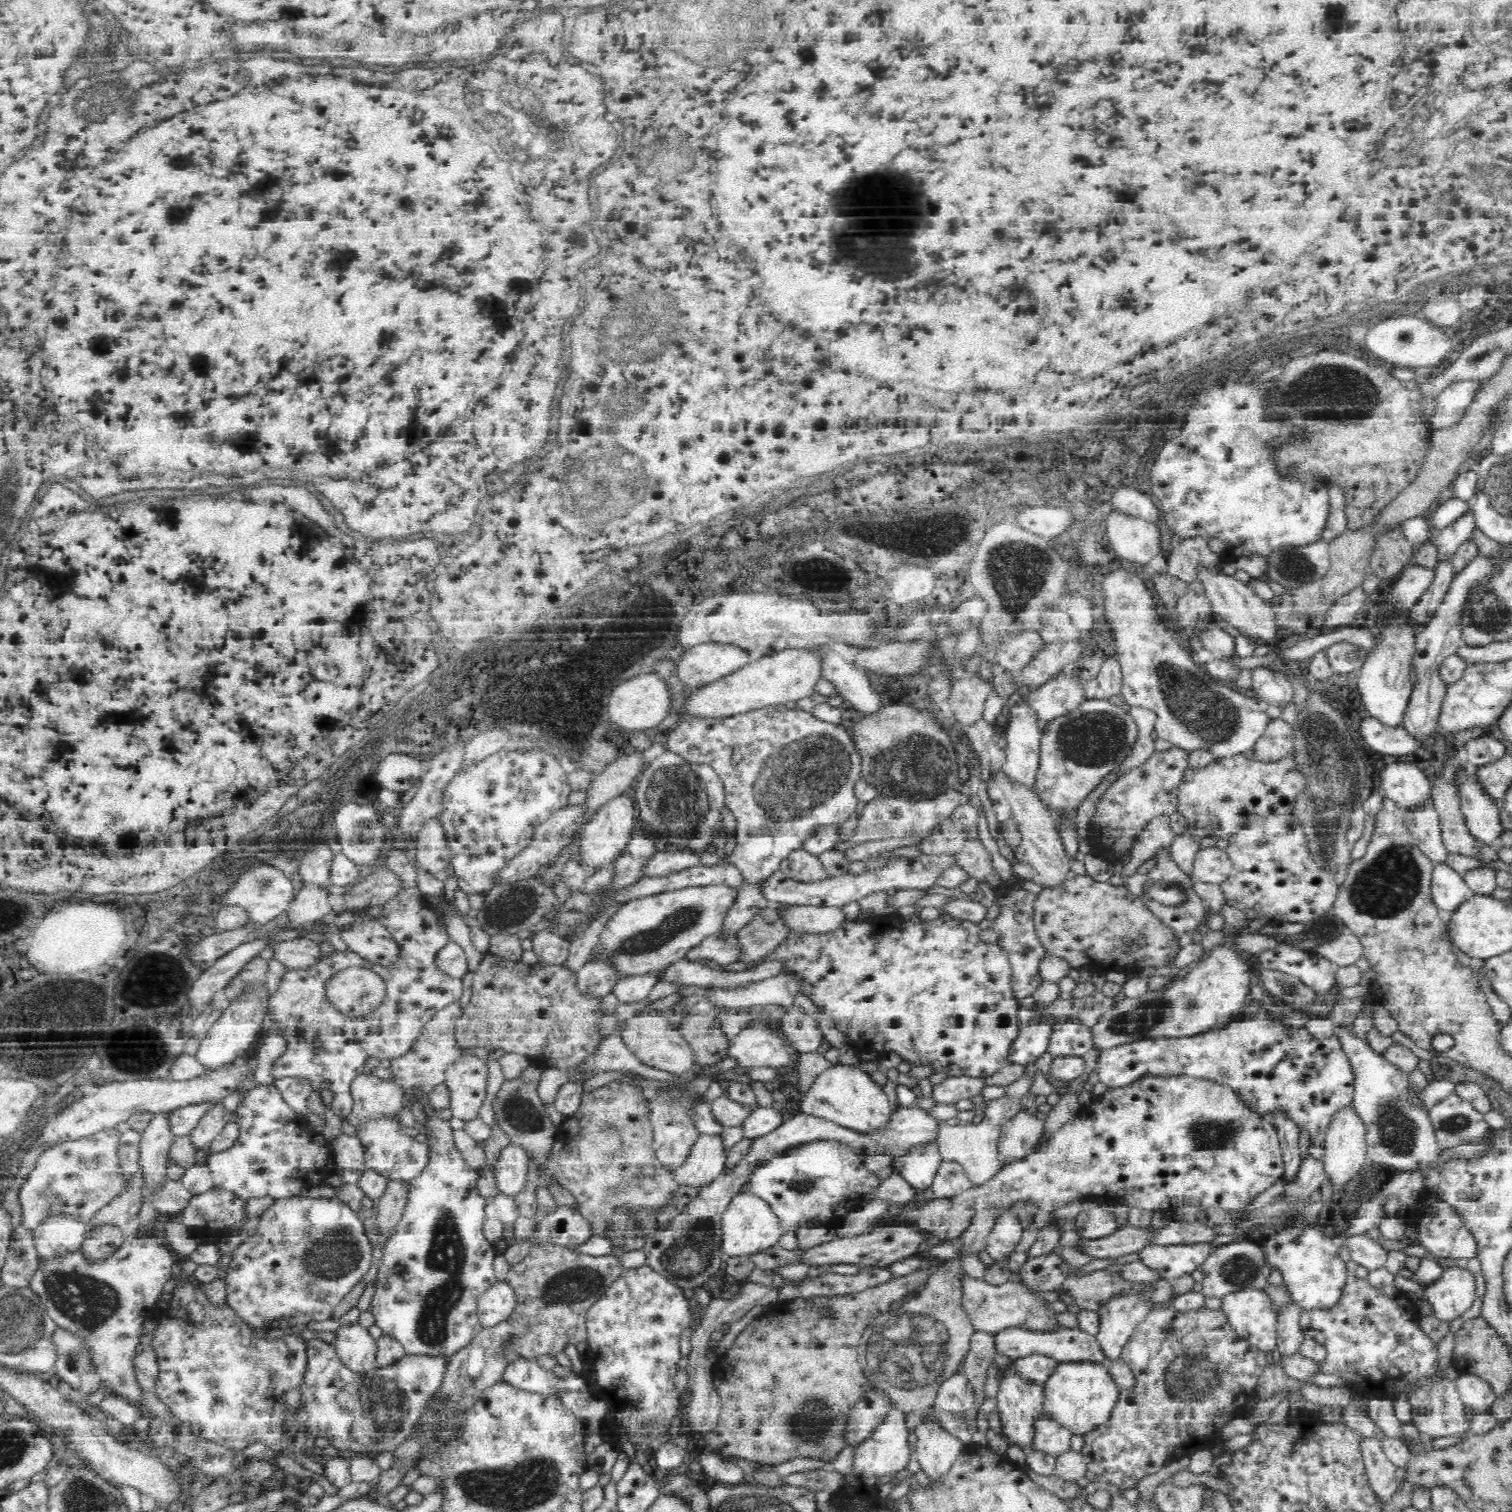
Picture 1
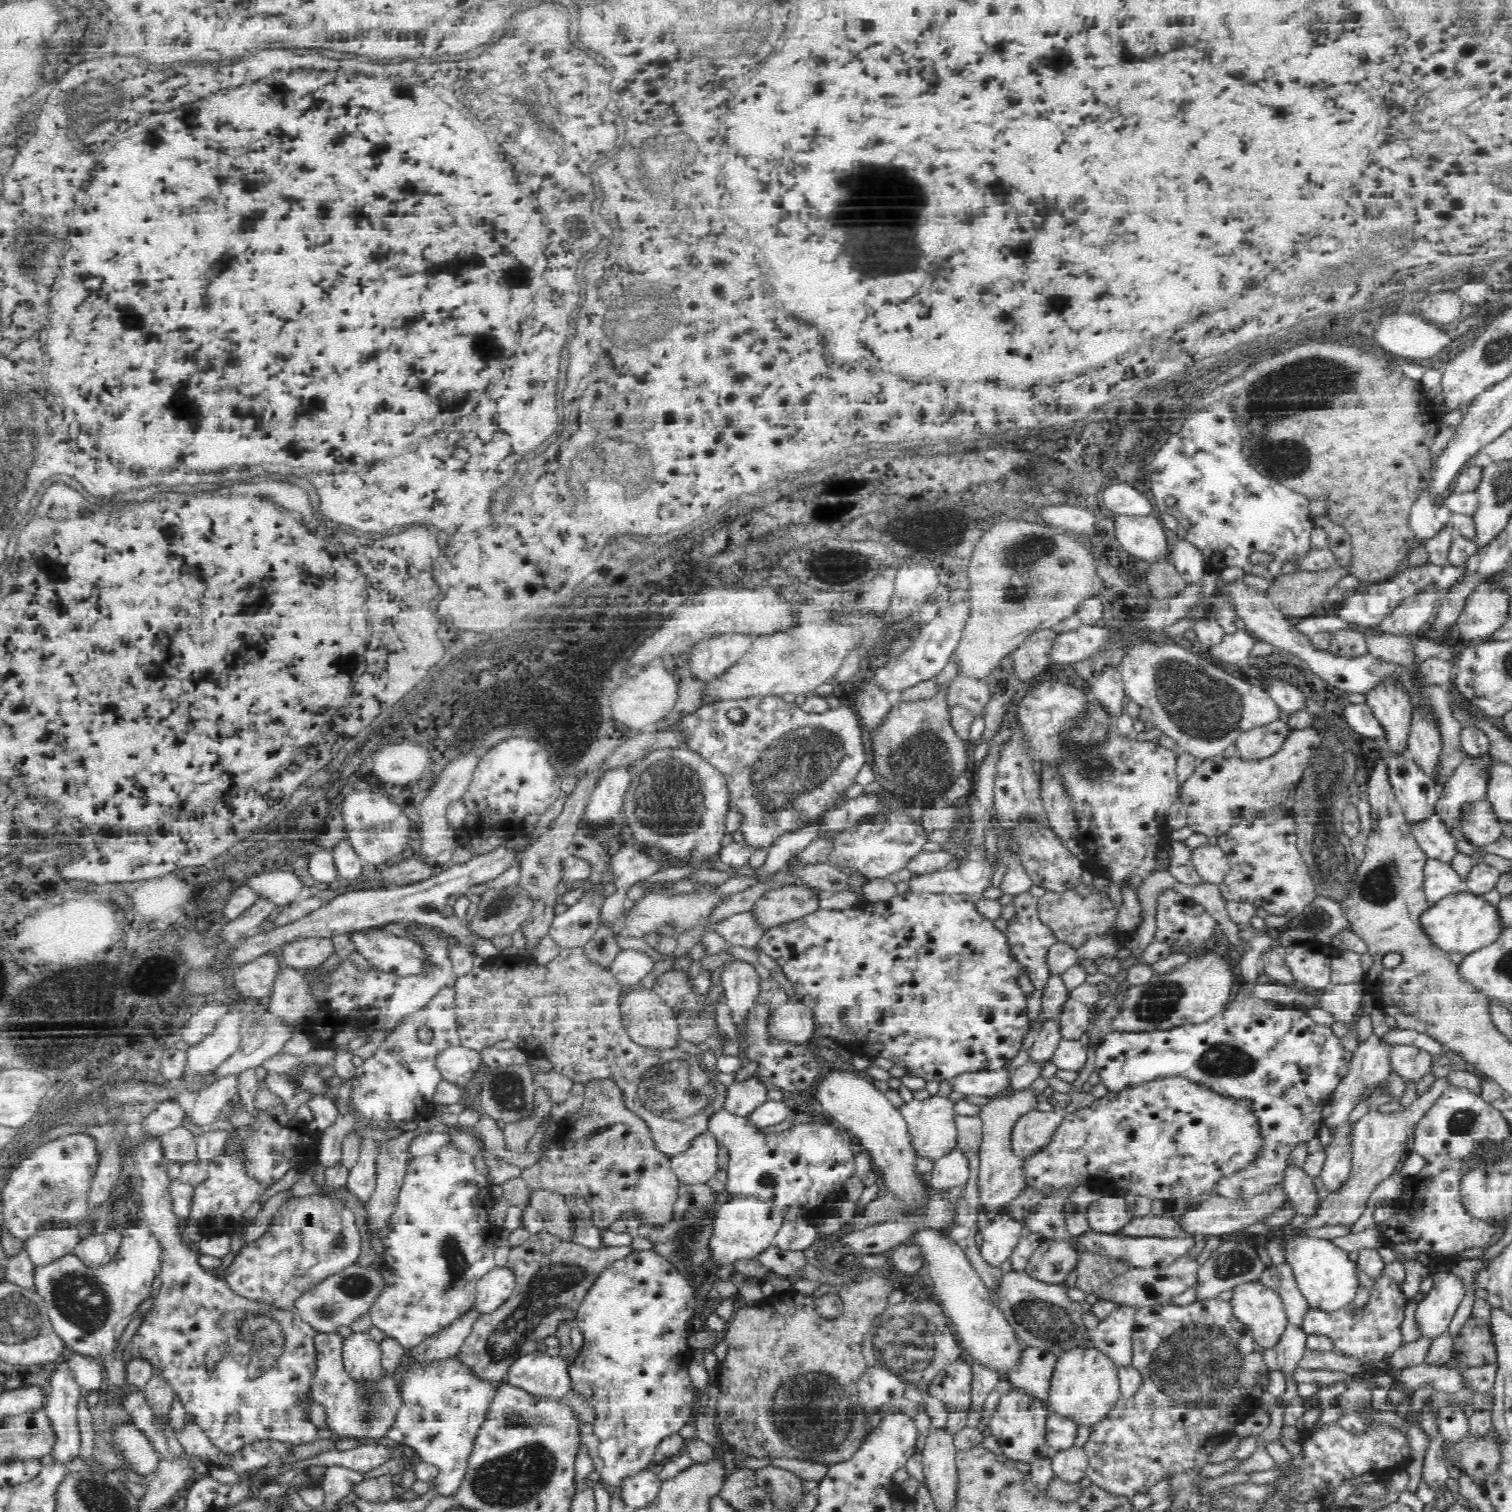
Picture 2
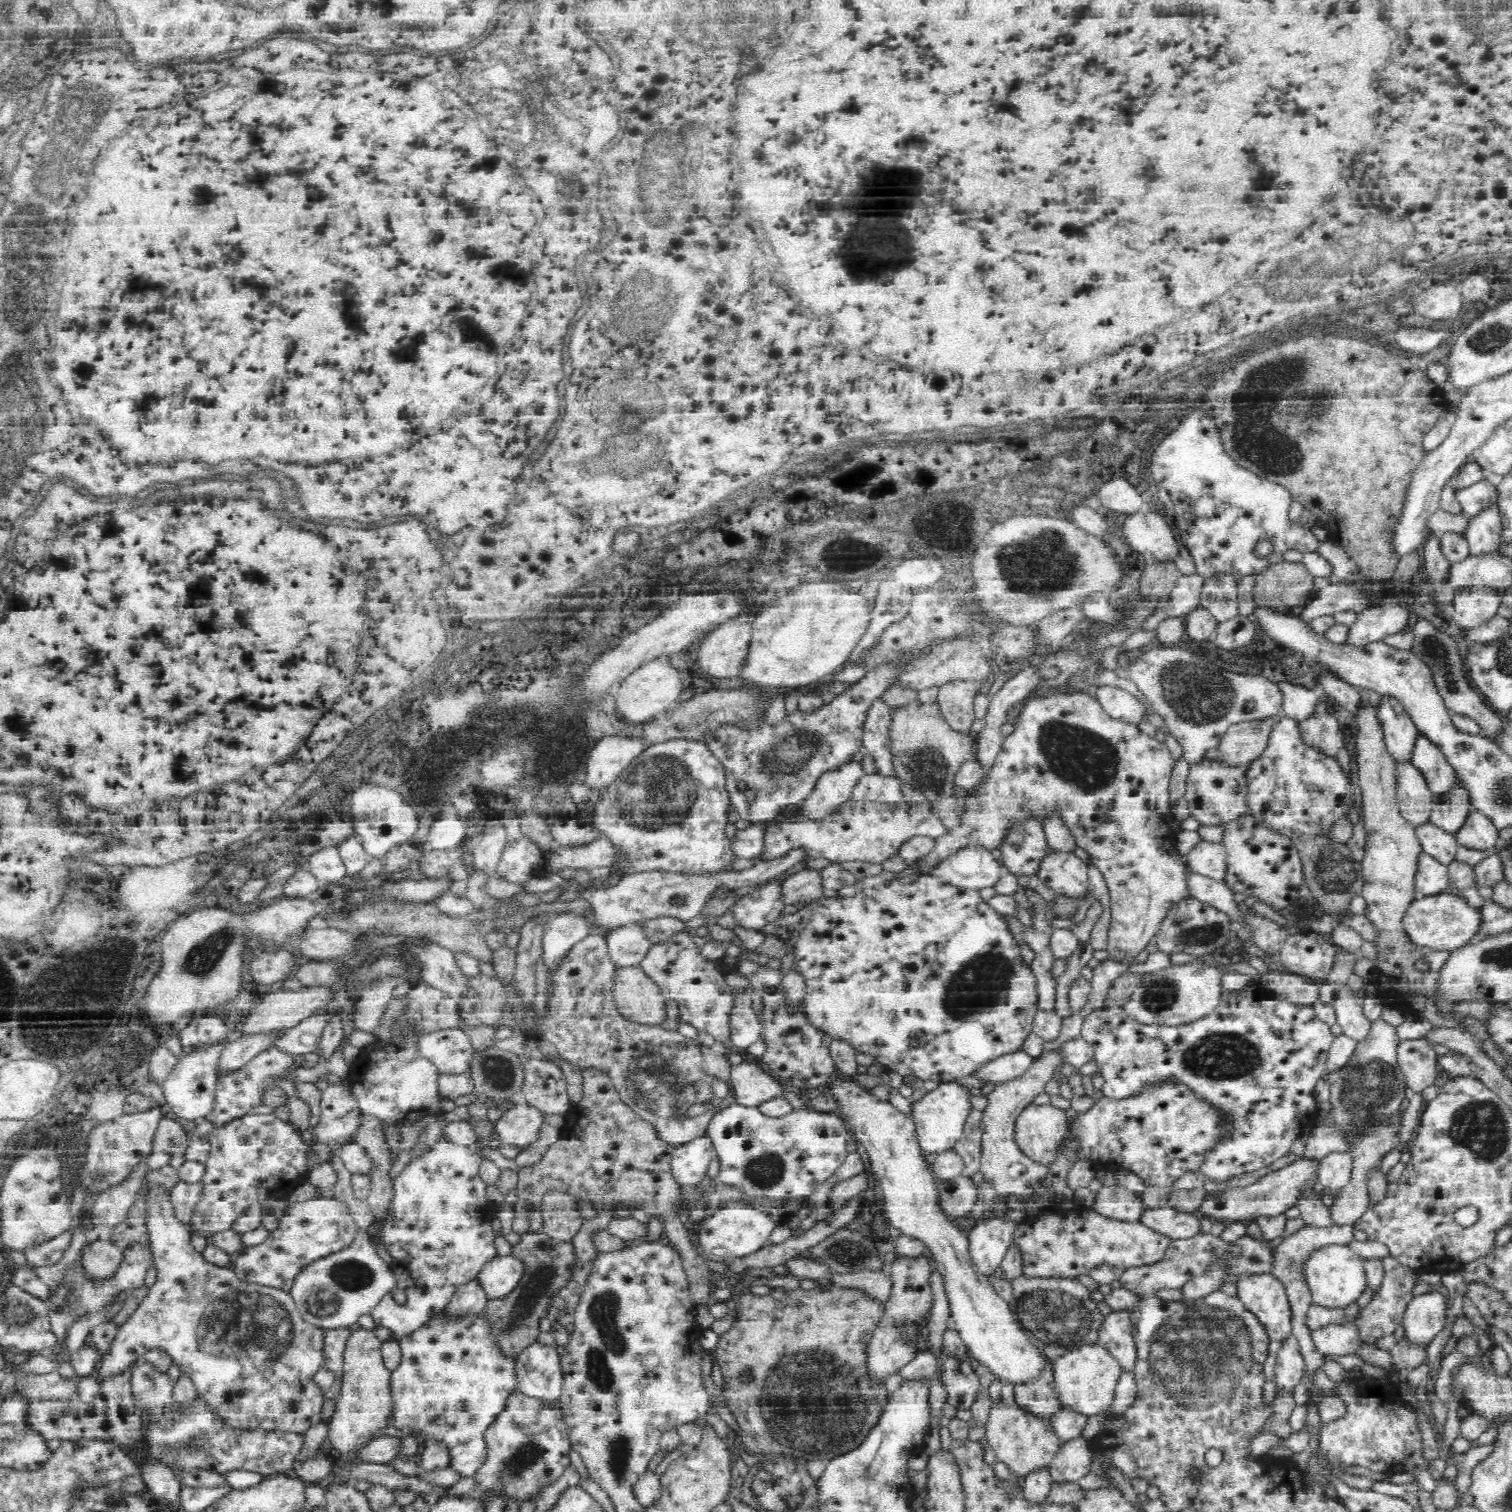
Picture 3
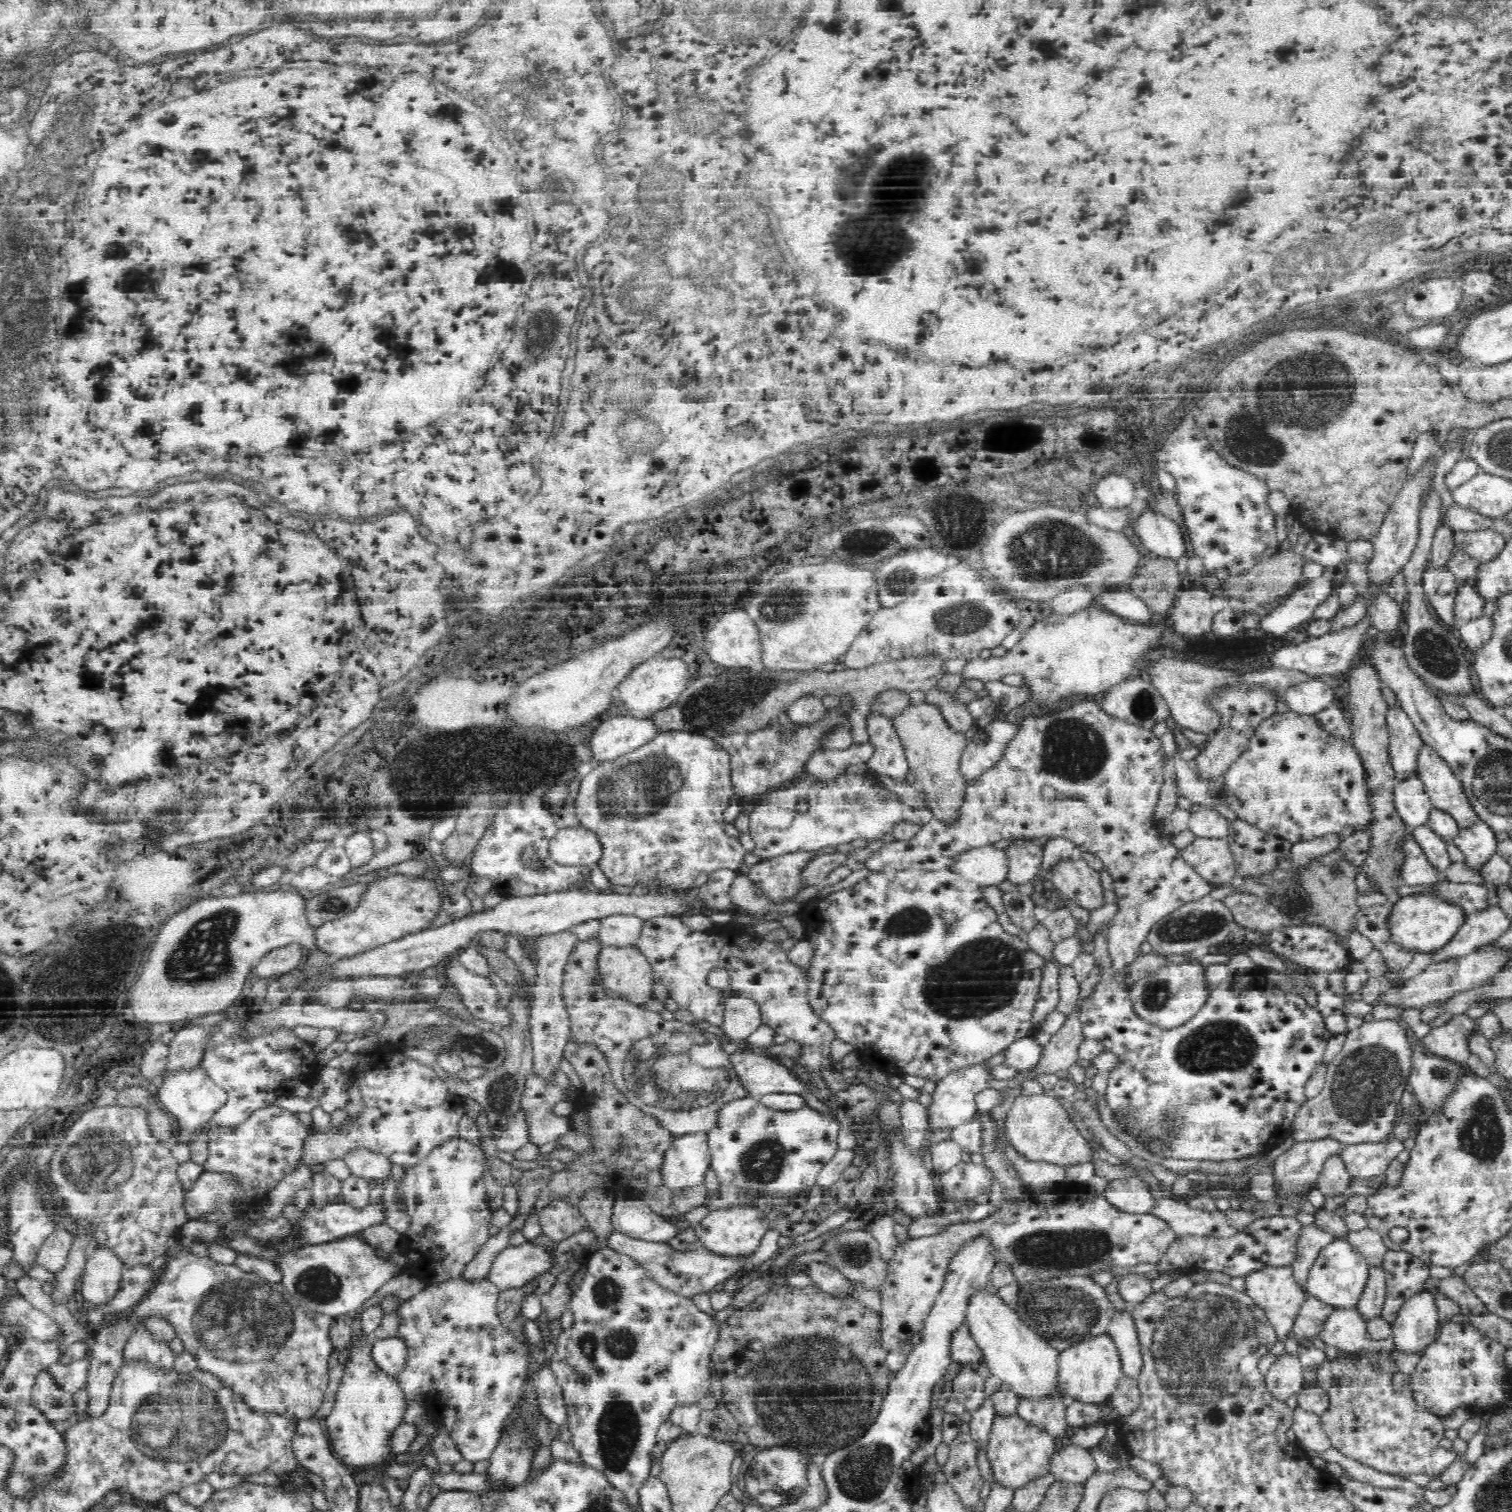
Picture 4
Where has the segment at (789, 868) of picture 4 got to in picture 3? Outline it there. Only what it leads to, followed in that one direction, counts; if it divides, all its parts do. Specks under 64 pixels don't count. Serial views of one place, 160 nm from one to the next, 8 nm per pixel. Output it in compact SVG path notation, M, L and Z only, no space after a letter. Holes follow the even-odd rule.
M780 882L761 883L760 888L742 897L734 906L734 919L744 930L760 932L784 913L780 901Z

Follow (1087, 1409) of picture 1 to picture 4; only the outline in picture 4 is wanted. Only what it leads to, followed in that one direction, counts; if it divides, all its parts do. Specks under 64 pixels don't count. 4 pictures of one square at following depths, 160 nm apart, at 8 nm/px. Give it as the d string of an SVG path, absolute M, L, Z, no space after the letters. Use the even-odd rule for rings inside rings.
M1106 1333L1097 1337L1091 1336L1077 1345L1060 1351L1057 1363L1057 1392L1066 1396L1069 1402L1100 1406L1108 1404L1123 1375L1118 1349Z

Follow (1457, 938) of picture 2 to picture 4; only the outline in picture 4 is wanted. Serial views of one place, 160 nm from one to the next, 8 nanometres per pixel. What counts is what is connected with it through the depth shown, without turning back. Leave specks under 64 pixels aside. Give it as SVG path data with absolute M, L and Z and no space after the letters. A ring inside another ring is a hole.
M1432 892L1407 895L1398 899L1395 905L1389 920L1392 938L1399 945L1418 951L1429 952L1444 948L1468 918L1468 913L1462 907Z

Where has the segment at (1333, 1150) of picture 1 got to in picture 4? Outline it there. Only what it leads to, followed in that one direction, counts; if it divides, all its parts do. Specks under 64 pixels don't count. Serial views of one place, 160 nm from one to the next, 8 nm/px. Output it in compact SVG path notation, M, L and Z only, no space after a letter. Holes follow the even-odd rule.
M1339 1152L1326 1160L1317 1187L1326 1197L1340 1196L1350 1186L1351 1180L1348 1167Z

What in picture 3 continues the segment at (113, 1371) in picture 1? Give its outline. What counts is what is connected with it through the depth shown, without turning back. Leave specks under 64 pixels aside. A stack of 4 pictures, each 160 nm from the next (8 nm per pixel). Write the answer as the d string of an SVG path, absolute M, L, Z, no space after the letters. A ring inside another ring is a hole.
M136 1242L130 1244L123 1252L120 1266L106 1278L94 1278L81 1263L73 1263L62 1270L58 1276L58 1282L50 1286L50 1292L46 1300L50 1303L51 1311L58 1315L70 1315L72 1324L102 1315L102 1322L112 1322L112 1318L118 1313L115 1304L122 1304L131 1294L132 1290L142 1288L146 1280L148 1268L154 1268L154 1256L150 1245Z

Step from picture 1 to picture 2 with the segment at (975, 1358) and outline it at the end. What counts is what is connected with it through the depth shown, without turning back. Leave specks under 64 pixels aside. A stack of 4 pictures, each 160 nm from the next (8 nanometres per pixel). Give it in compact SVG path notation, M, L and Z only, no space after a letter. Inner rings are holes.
M968 1358L970 1371L972 1371L972 1385L970 1406L967 1411L976 1411L982 1413L984 1400L994 1390L1001 1381L997 1370L982 1364L975 1358Z

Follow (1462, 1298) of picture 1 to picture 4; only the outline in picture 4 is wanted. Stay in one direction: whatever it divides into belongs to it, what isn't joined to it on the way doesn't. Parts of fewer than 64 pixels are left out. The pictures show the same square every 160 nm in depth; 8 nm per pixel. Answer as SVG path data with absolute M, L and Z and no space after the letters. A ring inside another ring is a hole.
M1423 1290L1410 1297L1391 1326L1395 1348L1406 1352L1425 1351L1437 1341L1441 1320L1432 1293Z

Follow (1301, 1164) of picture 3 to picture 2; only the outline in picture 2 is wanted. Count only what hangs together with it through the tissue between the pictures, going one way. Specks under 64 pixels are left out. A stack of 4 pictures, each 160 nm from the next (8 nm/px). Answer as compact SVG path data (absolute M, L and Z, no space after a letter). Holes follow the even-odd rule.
M1276 1187L1269 1193L1258 1195L1251 1198L1247 1203L1244 1201L1233 1201L1222 1196L1212 1196L1207 1201L1203 1201L1198 1209L1185 1211L1176 1223L1178 1223L1179 1230L1183 1231L1190 1238L1205 1238L1210 1236L1219 1238L1221 1240L1231 1238L1234 1234L1241 1232L1250 1224L1254 1224L1265 1215L1277 1211L1287 1198L1284 1195L1283 1187Z

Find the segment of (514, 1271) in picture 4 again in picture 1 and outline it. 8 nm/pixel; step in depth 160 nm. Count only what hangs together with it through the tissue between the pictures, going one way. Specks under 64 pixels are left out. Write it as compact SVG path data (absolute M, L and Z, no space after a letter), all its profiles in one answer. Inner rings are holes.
M497 1281L481 1297L478 1297L477 1310L479 1321L484 1329L495 1327L508 1321L517 1305L512 1287L506 1282Z

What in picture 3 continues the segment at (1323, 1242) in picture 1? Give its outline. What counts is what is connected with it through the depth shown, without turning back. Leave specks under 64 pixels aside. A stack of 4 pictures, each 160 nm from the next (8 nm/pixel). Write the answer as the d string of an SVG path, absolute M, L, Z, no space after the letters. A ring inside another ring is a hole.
M1334 1244L1316 1249L1309 1248L1303 1266L1313 1304L1329 1309L1344 1309L1358 1300L1367 1286L1362 1262L1363 1258L1347 1245Z

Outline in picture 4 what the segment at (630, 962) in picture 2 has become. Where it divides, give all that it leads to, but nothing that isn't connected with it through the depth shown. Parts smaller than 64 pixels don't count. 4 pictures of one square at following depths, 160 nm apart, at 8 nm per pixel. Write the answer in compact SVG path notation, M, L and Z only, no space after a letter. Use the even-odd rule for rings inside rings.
M616 914L602 919L598 937L604 947L627 949L636 947L641 939L646 921L626 914Z

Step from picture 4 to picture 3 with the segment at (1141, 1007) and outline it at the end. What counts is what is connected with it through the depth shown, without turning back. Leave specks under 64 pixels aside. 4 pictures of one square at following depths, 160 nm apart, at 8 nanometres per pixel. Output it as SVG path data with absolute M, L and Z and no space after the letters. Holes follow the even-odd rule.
M1193 960L1188 964L1170 965L1157 973L1148 973L1140 978L1138 988L1123 1006L1130 1021L1142 1025L1182 1025L1204 1018L1221 1001L1222 975L1218 967Z

